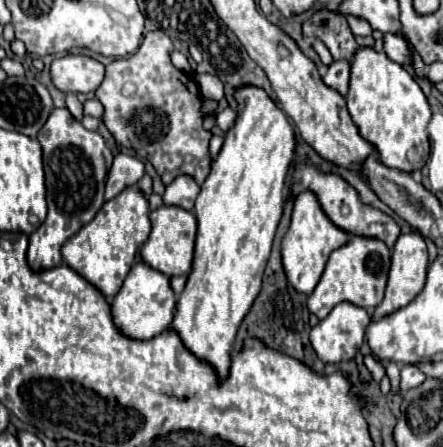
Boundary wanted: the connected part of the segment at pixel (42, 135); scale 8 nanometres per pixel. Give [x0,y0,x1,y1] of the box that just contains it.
[27,108,113,270]

